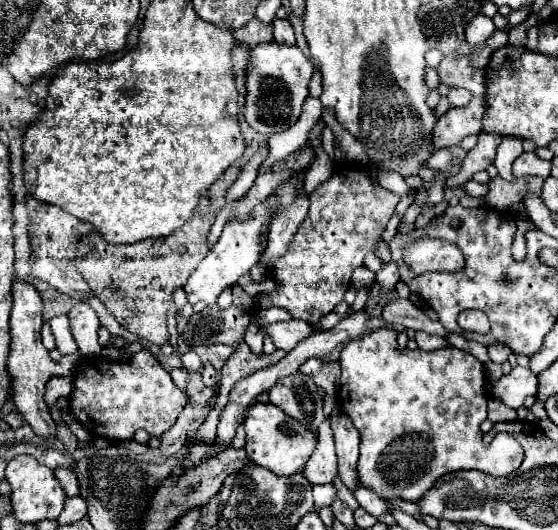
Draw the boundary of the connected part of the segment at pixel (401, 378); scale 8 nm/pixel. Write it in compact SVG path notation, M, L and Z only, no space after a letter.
M380 327L374 333L356 337L356 341L348 341L340 353L342 381L338 397L362 437L358 459L360 481L386 501L396 497L418 501L438 477L452 471L478 469L492 477L504 477L516 471L522 465L524 451L512 435L500 433L490 445L482 443L480 423L486 417L488 403L484 365L474 355L456 347L436 351L398 349L396 337L396 329Z

